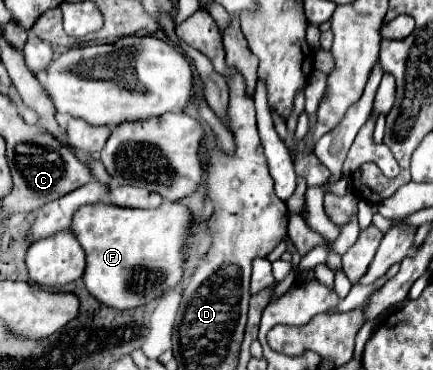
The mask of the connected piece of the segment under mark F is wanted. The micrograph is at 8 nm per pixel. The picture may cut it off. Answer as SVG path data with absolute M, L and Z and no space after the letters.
M171 201L161 203L157 209L127 209L109 203L81 207L73 217L71 229L87 255L87 267L83 275L87 291L103 305L115 309L133 309L159 299L165 289L173 289L183 277L183 265L195 235L195 223L195 215L189 211L189 207Z

